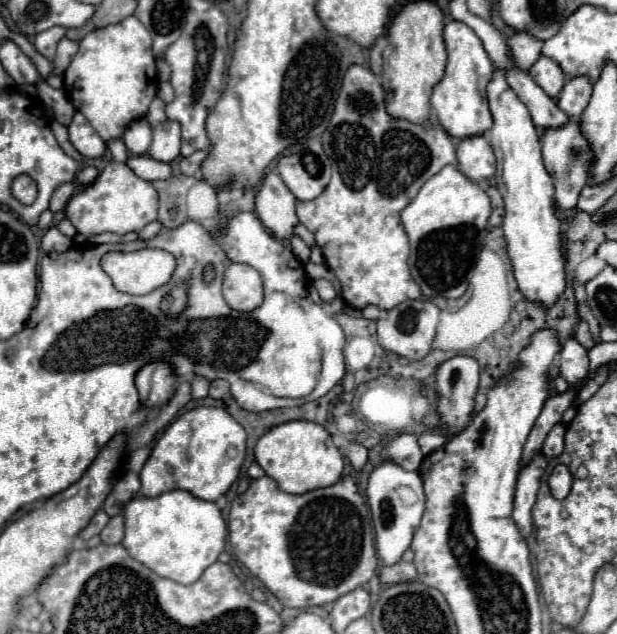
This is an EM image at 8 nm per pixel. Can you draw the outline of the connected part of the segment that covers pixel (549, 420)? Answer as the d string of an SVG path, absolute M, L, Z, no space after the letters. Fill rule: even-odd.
M575 387L575 389L567 389L563 395L553 395L553 397L549 397L549 399L545 401L543 411L541 411L541 415L537 417L537 421L535 421L531 433L529 433L529 439L527 439L527 443L525 443L521 465L527 465L527 463L531 461L531 457L541 451L541 445L543 445L547 433L551 431L553 425L561 423L563 411L565 411L567 407L571 407L575 395L577 395L577 387Z

